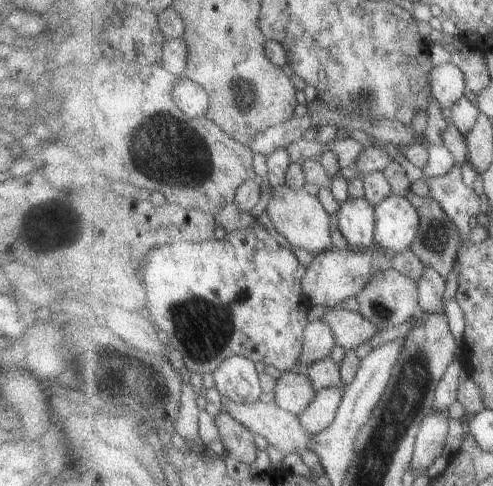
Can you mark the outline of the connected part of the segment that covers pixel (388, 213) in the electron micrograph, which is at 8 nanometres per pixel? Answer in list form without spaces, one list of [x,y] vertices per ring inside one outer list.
[[[391,193],[375,206],[375,247],[402,253],[418,236],[420,214],[407,198]]]

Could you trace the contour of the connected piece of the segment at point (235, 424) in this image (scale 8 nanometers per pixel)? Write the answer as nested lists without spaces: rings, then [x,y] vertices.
[[[225,408],[215,418],[215,424],[226,454],[238,458],[245,464],[255,462],[257,446],[255,446],[255,436],[252,430],[233,418],[233,415]]]

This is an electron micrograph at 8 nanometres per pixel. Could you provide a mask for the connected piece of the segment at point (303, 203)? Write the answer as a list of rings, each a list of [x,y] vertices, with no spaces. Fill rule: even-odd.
[[[284,183],[277,188],[272,187],[266,212],[275,230],[293,248],[303,249],[314,257],[325,253],[327,249],[333,248],[331,246],[331,218],[329,218],[327,210],[323,208],[323,204],[319,202],[318,196],[307,194],[303,188],[295,190],[295,188]]]

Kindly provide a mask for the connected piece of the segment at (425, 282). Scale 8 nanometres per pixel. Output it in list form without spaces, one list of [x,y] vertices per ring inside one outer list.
[[[426,267],[423,276],[418,280],[419,304],[427,313],[437,313],[444,308],[446,278],[433,267]]]

